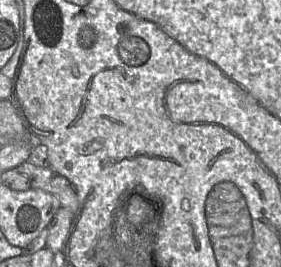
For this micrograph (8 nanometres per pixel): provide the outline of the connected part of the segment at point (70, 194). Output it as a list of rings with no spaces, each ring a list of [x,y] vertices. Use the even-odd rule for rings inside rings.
[[[26,161],[16,167],[20,174],[25,175],[33,189],[41,189],[56,197],[62,207],[74,214],[78,210],[79,201],[74,185],[51,167],[39,167]]]

